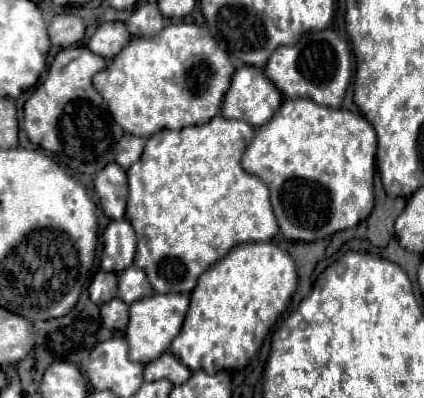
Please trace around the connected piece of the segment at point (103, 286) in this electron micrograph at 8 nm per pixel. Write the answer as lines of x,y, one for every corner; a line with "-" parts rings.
99,271
89,287
89,295
91,299
101,305
105,301
111,301
113,297
117,297
117,275
115,273
107,273
107,271

